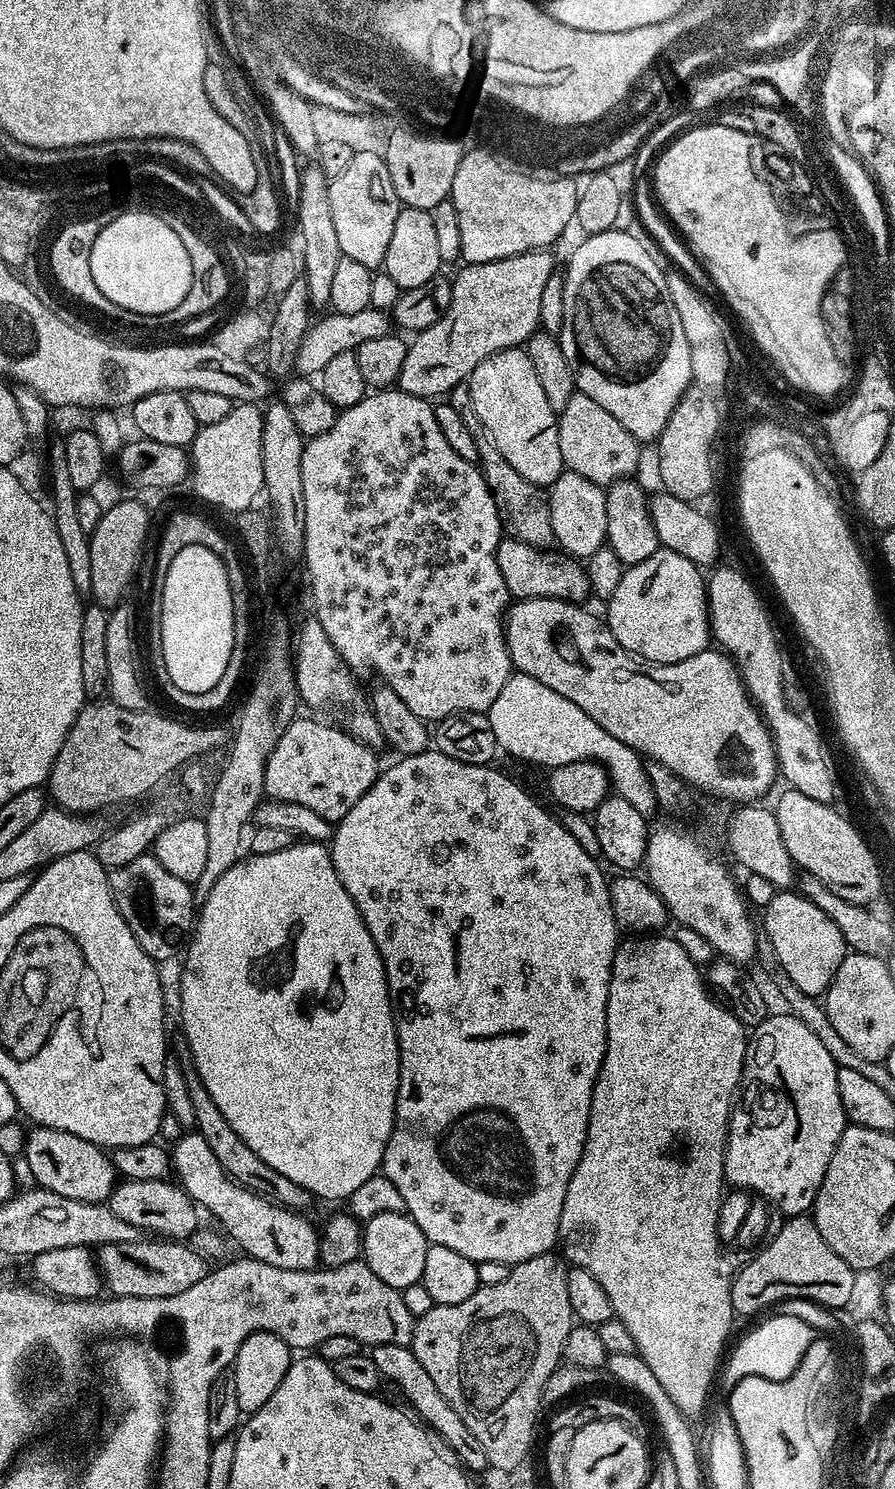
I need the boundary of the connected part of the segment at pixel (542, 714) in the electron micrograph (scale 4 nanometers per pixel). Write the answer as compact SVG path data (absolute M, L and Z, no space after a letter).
M514 674L506 686L502 686L502 694L494 698L486 715L501 753L509 752L514 759L525 760L528 764L541 764L544 770L594 760L608 769L610 788L615 795L626 798L626 802L646 818L651 817L652 811L657 811L645 757L626 746L626 742L610 738L586 710L578 710L570 698L558 694L558 690L550 690L550 686L542 686L538 678Z

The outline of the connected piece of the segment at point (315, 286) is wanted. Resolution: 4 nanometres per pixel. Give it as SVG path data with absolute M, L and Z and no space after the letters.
M319 165L303 167L300 173L299 198L296 207L300 228L302 277L308 286L309 302L313 309L329 305L331 283L335 269L340 261L341 247L338 246L338 234L335 233L334 220L331 217L328 179Z

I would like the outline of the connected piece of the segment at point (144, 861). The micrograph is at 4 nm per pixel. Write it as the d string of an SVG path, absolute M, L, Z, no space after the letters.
M154 854L139 856L134 862L126 862L126 866L111 869L108 884L122 918L126 918L126 926L130 926L149 958L163 962L181 951L194 928L193 885L174 878Z

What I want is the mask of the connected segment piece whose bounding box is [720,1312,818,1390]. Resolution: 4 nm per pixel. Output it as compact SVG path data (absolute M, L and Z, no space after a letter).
M779 1312L750 1331L729 1353L722 1368L721 1382L730 1390L742 1378L756 1376L770 1381L784 1381L798 1368L810 1343L818 1338L816 1330L800 1318Z

